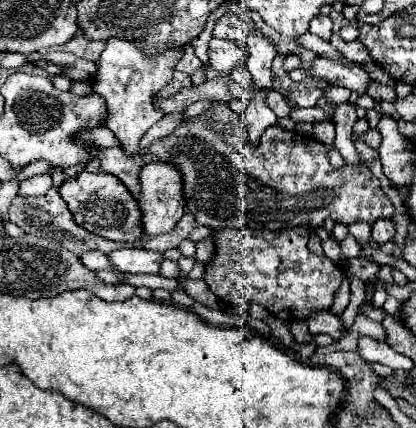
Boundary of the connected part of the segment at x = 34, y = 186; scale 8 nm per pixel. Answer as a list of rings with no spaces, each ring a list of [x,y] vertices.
[[[36,175],[20,183],[20,197],[36,197],[36,195],[46,195],[46,191],[52,187],[52,179],[48,175]]]

